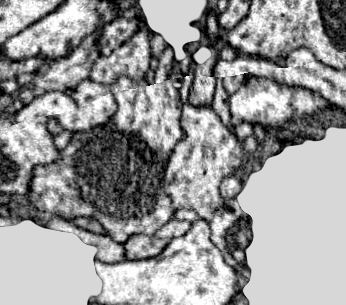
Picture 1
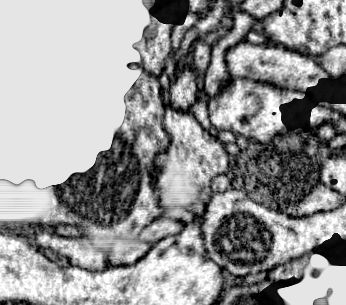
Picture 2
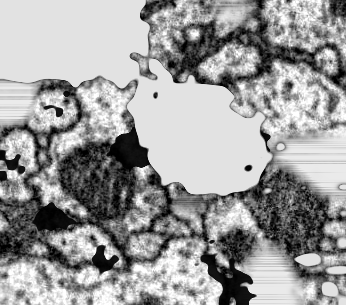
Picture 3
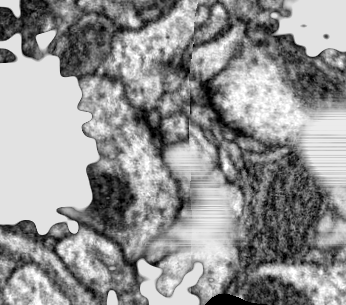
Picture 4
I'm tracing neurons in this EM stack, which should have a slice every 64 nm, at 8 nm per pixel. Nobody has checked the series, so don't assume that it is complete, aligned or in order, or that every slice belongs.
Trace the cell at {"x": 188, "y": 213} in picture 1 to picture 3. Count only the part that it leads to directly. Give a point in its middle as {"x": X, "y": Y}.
{"x": 187, "y": 212}

